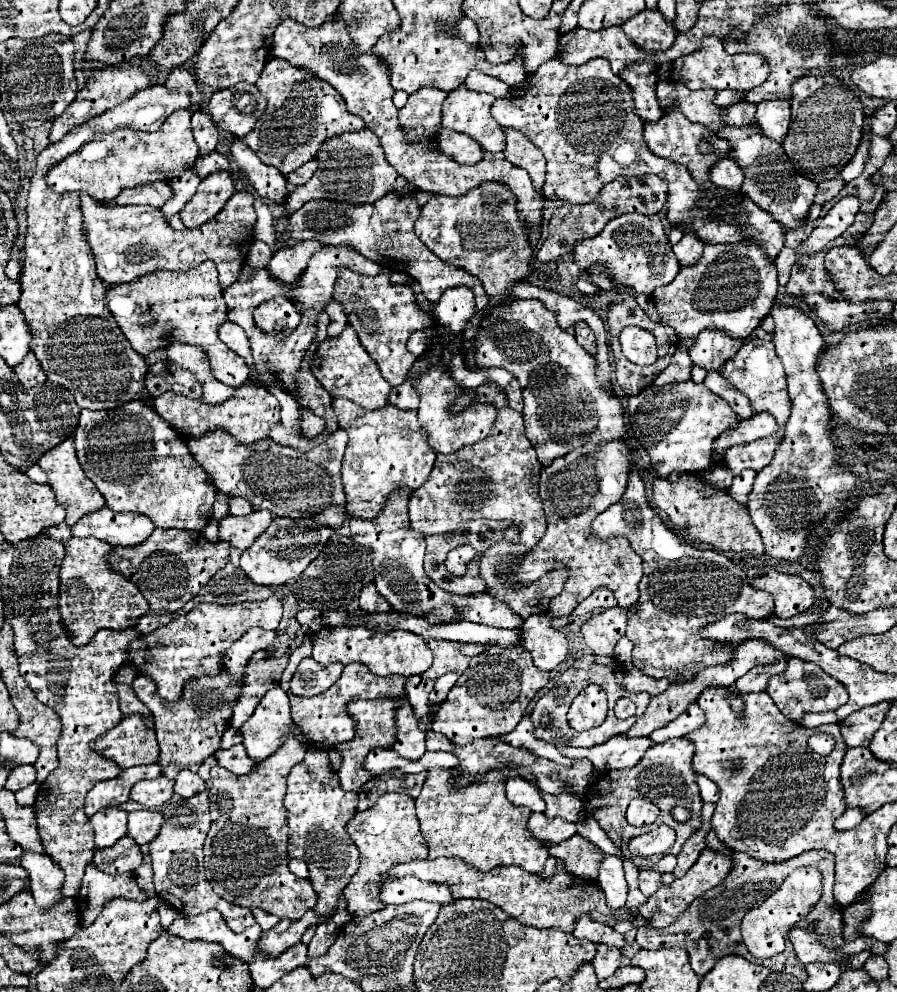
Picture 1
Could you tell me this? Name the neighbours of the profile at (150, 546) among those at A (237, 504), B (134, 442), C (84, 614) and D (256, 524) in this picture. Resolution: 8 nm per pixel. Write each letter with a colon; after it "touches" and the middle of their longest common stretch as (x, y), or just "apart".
A: apart
B: touches (178, 528)
C: touches (127, 579)
D: touches (225, 541)

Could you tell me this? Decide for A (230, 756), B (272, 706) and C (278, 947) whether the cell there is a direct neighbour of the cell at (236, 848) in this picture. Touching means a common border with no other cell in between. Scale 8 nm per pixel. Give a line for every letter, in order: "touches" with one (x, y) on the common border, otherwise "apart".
A: touches (236, 773)
B: touches (280, 743)
C: touches (299, 918)

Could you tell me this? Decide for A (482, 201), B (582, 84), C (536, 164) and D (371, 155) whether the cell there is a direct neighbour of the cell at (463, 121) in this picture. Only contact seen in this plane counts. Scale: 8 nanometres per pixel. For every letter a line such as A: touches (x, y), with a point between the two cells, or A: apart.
A: apart
B: touches (493, 115)
C: touches (505, 140)
D: apart

